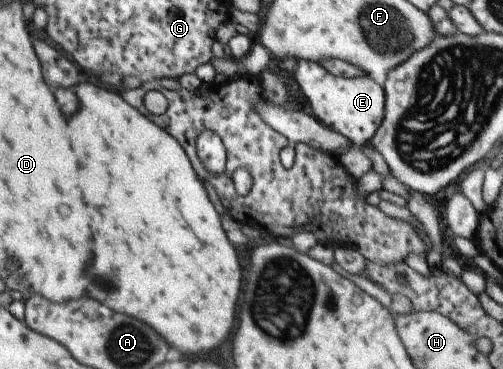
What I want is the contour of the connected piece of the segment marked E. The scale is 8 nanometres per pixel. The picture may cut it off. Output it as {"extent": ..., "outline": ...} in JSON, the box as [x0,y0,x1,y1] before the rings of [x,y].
{"extent":[293,59,385,146],"outline":[[[295,59],[296,70],[293,79],[307,97],[311,111],[326,127],[341,133],[353,146],[369,145],[378,131],[385,114],[385,93],[383,86],[378,85],[369,75],[345,78],[336,76],[324,69],[318,62],[310,59]]]}

